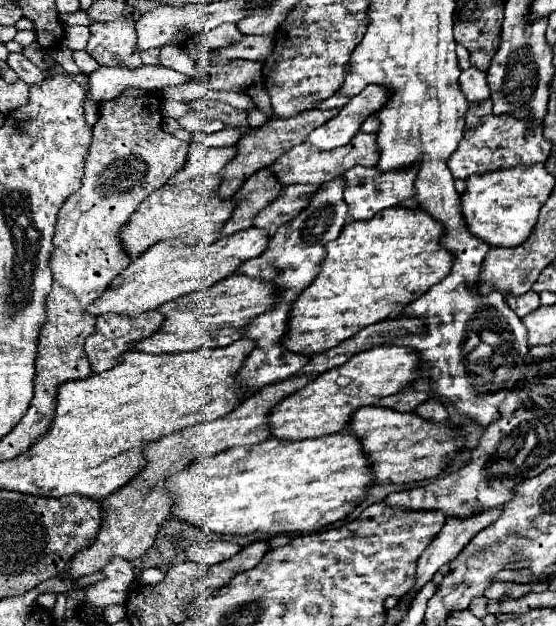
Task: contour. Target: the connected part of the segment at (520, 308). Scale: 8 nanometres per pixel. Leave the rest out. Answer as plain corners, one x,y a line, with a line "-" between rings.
524,293
524,295
506,295
506,303
510,309
522,319
524,315
532,313
534,309
540,307
540,295
538,293

